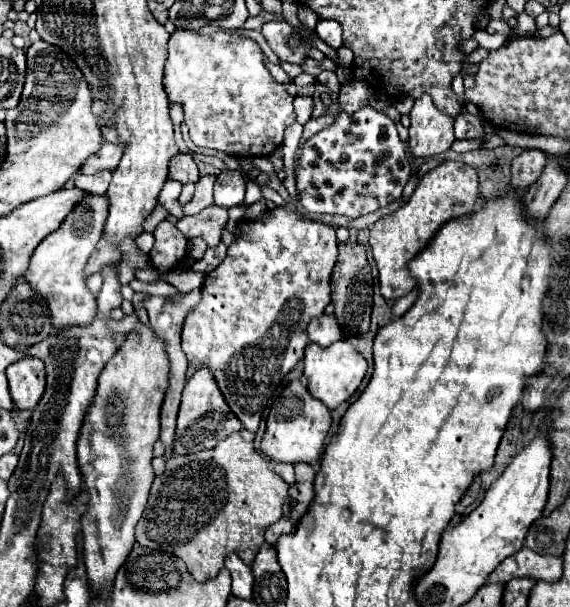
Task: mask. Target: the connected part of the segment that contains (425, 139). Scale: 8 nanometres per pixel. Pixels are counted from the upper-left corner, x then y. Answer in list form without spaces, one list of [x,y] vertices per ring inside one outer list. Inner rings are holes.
[[[427,94],[415,100],[415,106],[409,116],[409,152],[413,158],[431,158],[443,154],[455,142],[455,120],[439,112]]]

